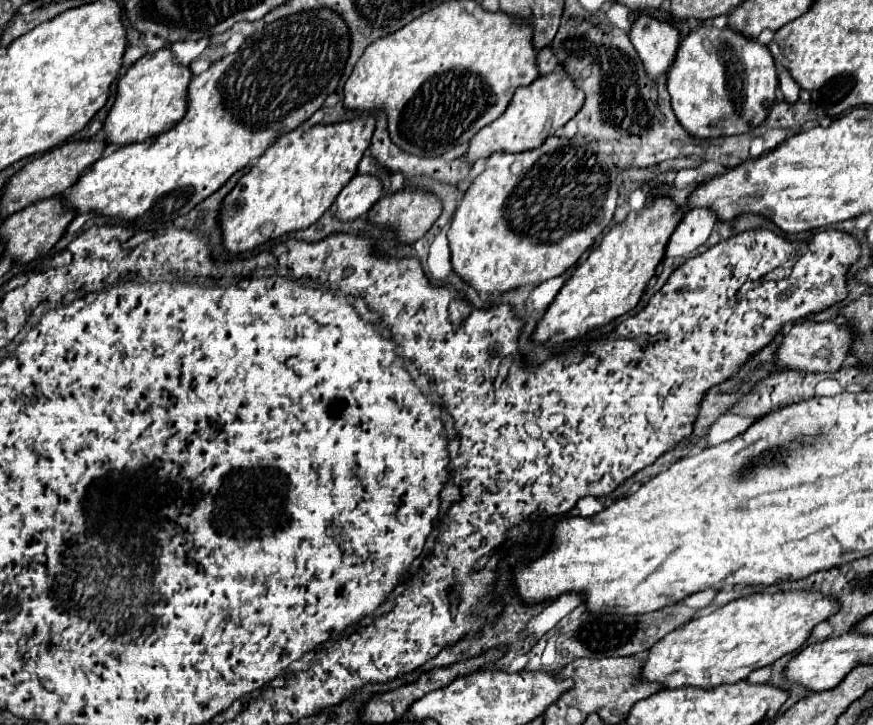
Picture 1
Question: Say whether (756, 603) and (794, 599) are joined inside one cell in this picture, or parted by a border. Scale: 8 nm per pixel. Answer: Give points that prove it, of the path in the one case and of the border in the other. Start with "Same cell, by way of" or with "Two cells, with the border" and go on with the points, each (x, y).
Same cell, by way of (775, 603)

